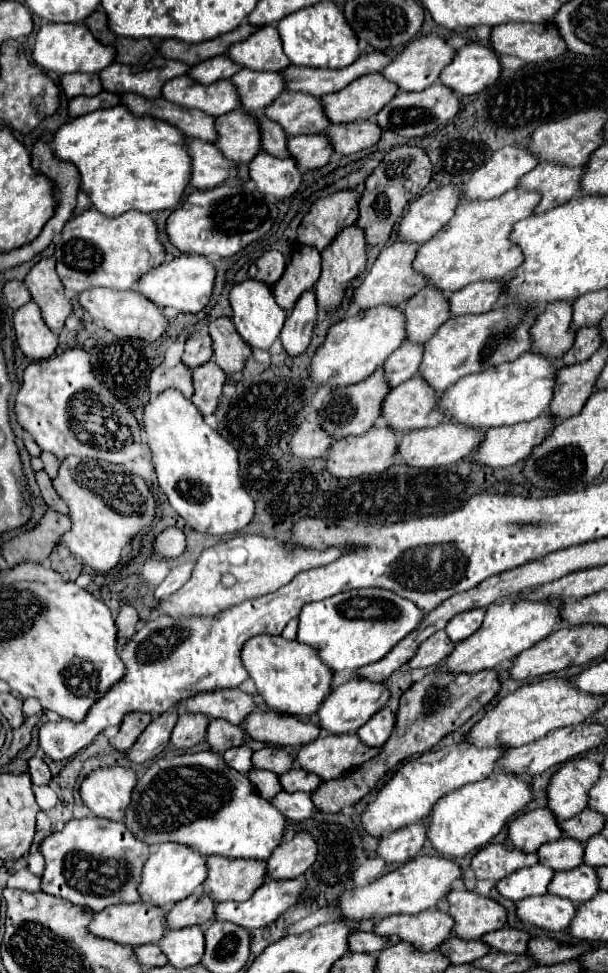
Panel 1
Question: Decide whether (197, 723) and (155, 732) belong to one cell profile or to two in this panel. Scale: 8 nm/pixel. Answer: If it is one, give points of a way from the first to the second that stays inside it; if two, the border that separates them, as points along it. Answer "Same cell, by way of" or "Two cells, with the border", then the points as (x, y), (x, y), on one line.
Two cells, with the border (170, 746), (170, 737), (172, 729), (175, 727), (176, 721), (180, 716)

